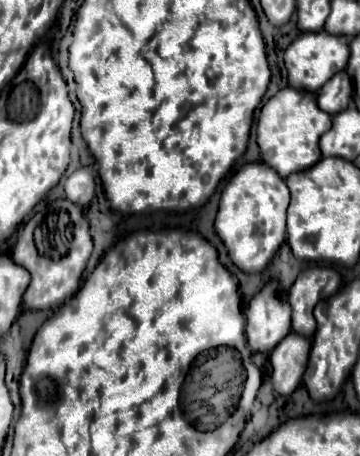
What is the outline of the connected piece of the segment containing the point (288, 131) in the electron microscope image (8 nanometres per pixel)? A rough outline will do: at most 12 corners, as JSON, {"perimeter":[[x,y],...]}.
{"perimeter":[[283,87],[259,113],[261,159],[281,177],[321,159],[331,115]]}

